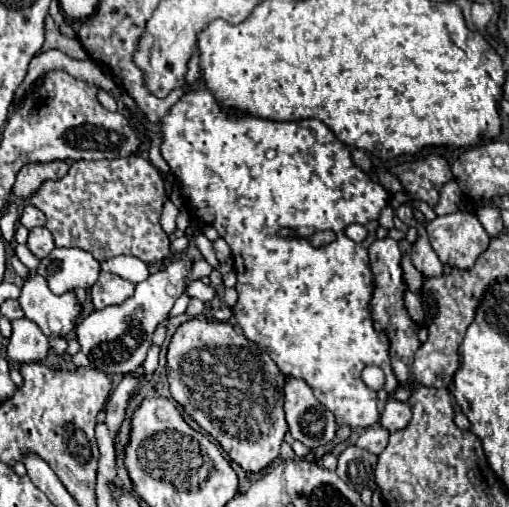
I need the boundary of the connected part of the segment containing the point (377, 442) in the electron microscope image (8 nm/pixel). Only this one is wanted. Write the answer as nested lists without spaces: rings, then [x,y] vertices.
[[[374,425],[374,427],[368,427],[368,429],[362,431],[362,435],[356,439],[356,445],[358,445],[360,449],[366,449],[366,451],[378,455],[378,453],[382,453],[382,449],[386,447],[388,435],[390,435],[390,433],[388,433],[386,429],[382,429],[380,425]]]

